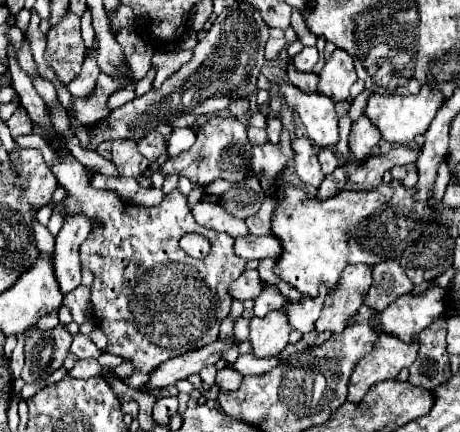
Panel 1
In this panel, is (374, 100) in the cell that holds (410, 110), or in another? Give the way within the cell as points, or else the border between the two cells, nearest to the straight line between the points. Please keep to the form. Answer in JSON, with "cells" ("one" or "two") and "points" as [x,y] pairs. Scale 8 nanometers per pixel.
{"cells":"one","points":[[392,107]]}

